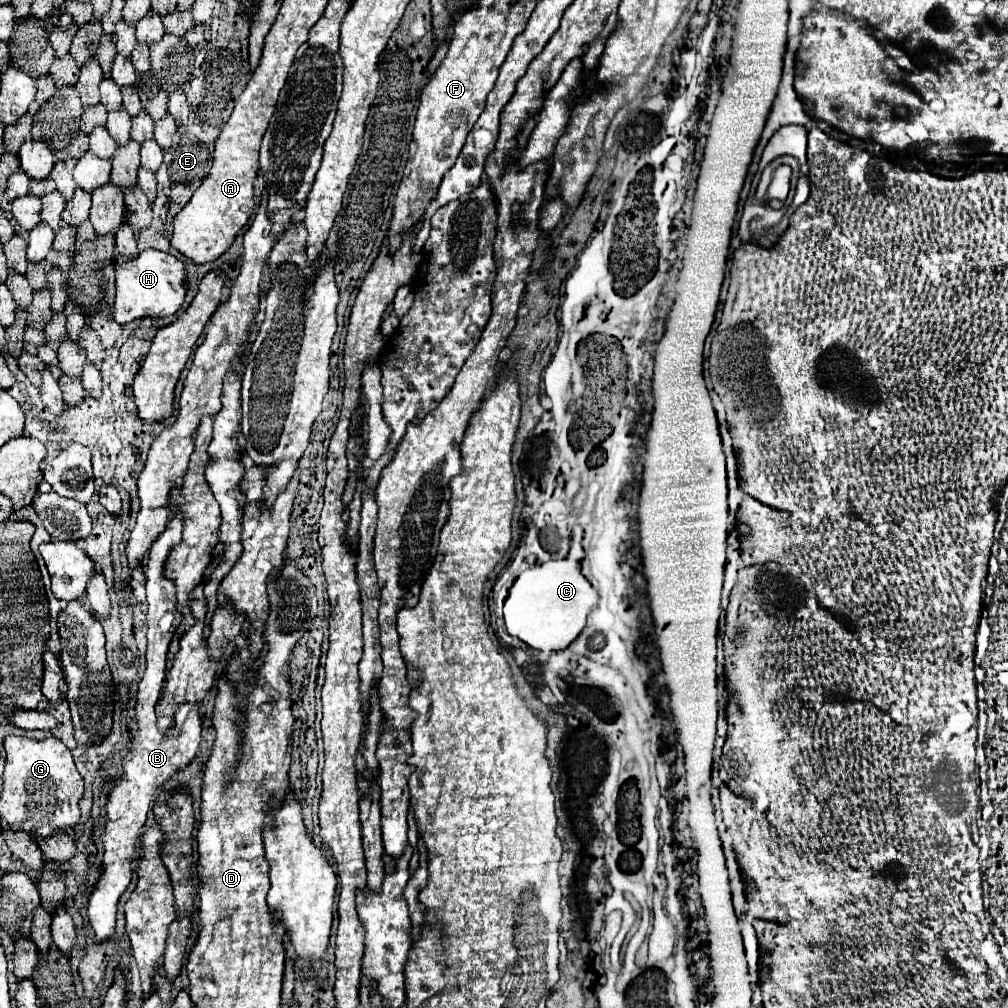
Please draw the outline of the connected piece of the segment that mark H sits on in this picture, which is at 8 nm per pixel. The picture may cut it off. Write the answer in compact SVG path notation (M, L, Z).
M143 250L137 258L121 262L115 266L115 282L117 282L117 294L113 304L113 318L119 324L127 324L135 318L155 316L155 318L167 318L173 316L185 298L185 264L177 260L175 256L161 252L161 250Z

